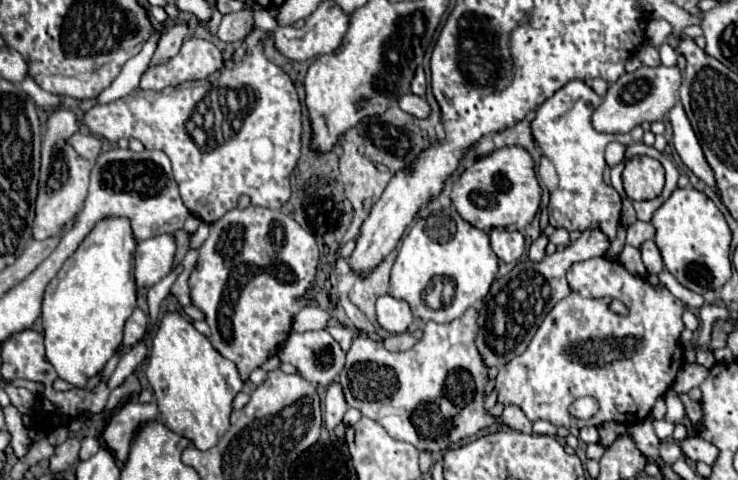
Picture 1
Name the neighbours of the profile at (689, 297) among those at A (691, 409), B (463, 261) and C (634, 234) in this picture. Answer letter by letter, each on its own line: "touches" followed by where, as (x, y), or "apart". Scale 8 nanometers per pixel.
A: apart
B: apart
C: apart

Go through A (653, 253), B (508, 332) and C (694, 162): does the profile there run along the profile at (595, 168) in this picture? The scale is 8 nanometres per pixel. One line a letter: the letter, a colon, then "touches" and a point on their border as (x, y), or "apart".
A: apart
B: touches (599, 230)
C: apart

